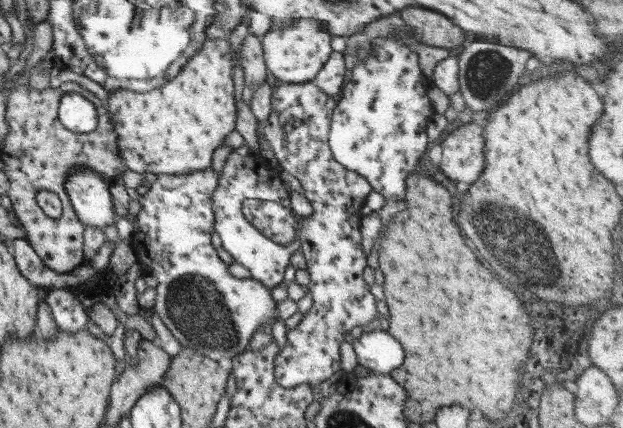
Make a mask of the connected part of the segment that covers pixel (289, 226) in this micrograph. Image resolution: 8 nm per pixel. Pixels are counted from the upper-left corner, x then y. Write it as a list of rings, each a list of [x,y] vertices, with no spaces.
[[[270,79],[270,85],[274,85],[276,87],[275,90],[272,90],[272,99],[270,99],[270,115],[268,115],[268,119],[264,121],[263,134],[265,139],[267,140],[268,145],[271,147],[274,157],[276,161],[278,161],[278,165],[282,167],[282,169],[286,173],[290,173],[292,177],[298,179],[300,183],[300,187],[302,187],[302,195],[306,197],[306,199],[310,202],[312,207],[312,213],[308,217],[300,217],[296,214],[293,217],[285,215],[281,213],[279,206],[275,202],[270,201],[261,201],[261,200],[244,200],[241,203],[241,212],[243,213],[244,219],[248,220],[248,223],[252,224],[259,233],[262,233],[264,237],[270,239],[273,243],[279,244],[280,246],[286,246],[290,244],[293,238],[296,238],[296,241],[300,243],[300,252],[304,259],[306,260],[306,272],[310,275],[307,293],[310,295],[310,299],[312,300],[312,307],[310,307],[310,311],[306,312],[299,323],[295,326],[294,329],[290,329],[286,331],[285,335],[285,343],[282,346],[282,349],[279,349],[278,353],[275,355],[273,359],[273,377],[275,381],[278,382],[280,387],[284,387],[284,389],[292,389],[292,387],[298,387],[299,385],[308,385],[308,387],[313,388],[314,386],[318,386],[319,383],[326,381],[331,377],[334,373],[338,372],[340,368],[340,351],[338,347],[340,347],[340,341],[344,339],[344,335],[349,331],[355,333],[358,332],[359,328],[362,325],[366,325],[368,322],[372,321],[375,317],[378,316],[376,311],[375,299],[370,294],[369,286],[364,282],[362,278],[362,273],[366,265],[366,258],[362,245],[361,245],[361,236],[359,235],[359,221],[361,218],[360,208],[364,205],[364,199],[368,193],[372,190],[368,181],[366,181],[361,175],[354,173],[353,171],[348,171],[348,169],[344,168],[342,164],[338,163],[331,154],[329,149],[329,145],[327,142],[331,115],[334,111],[334,106],[336,106],[337,97],[332,95],[326,95],[324,91],[320,91],[316,85],[314,85],[311,81],[304,83],[284,83],[275,81]]]

